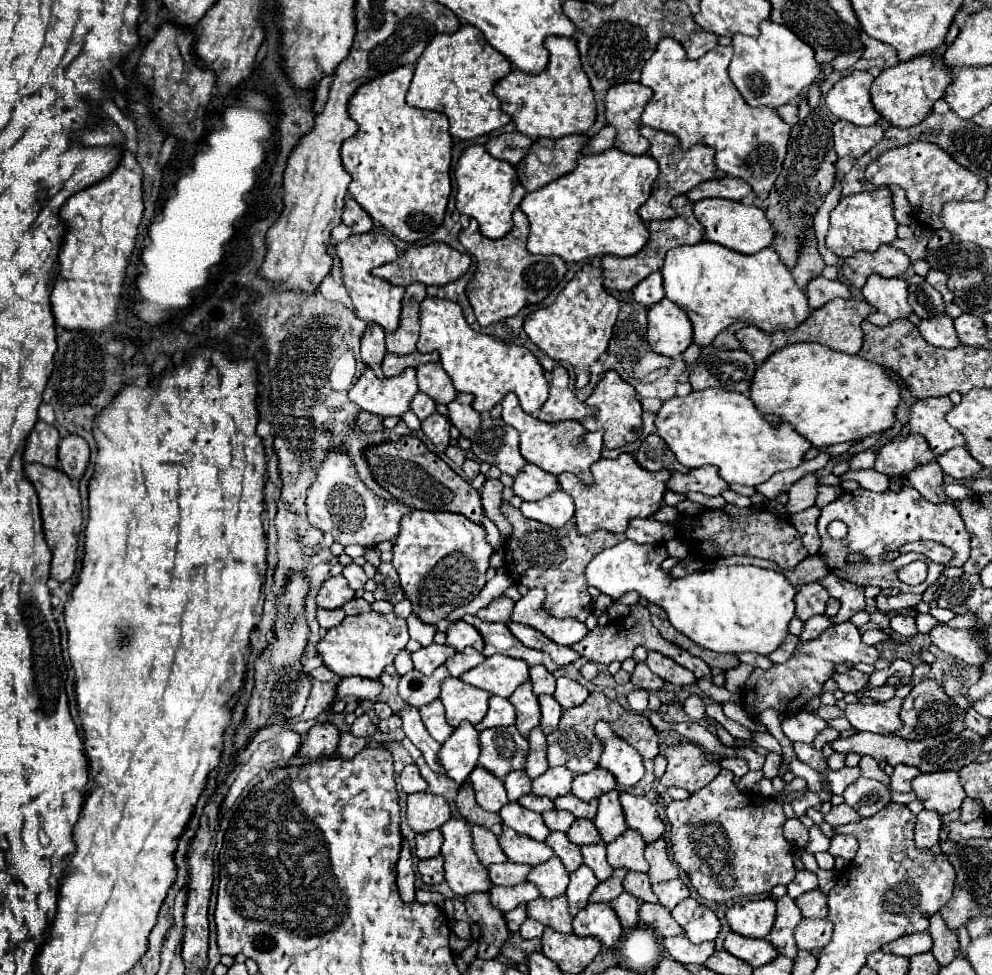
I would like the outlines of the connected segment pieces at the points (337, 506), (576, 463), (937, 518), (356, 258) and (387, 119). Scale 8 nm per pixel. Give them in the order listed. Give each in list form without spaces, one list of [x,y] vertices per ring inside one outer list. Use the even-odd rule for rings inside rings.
[[[334,447],[326,453],[322,467],[316,471],[316,479],[308,489],[306,497],[306,515],[314,527],[324,533],[330,533],[340,545],[362,545],[366,549],[376,547],[386,539],[396,539],[400,531],[400,519],[412,509],[402,501],[386,501],[374,495],[356,473],[354,463],[348,453],[340,447]]]
[[[508,393],[502,399],[502,419],[512,425],[520,433],[520,453],[522,457],[540,467],[542,471],[548,471],[552,475],[560,475],[564,471],[570,471],[580,477],[584,485],[590,485],[594,479],[590,475],[590,465],[596,463],[602,457],[602,431],[586,431],[580,421],[560,421],[560,423],[544,423],[528,413],[522,411],[518,405],[518,397],[514,393]]]
[[[910,485],[902,487],[898,493],[886,491],[886,493],[872,493],[866,489],[856,489],[856,491],[844,491],[844,497],[838,497],[832,501],[828,507],[822,509],[822,515],[818,519],[818,533],[820,533],[820,551],[818,555],[826,561],[830,573],[834,573],[840,579],[846,579],[854,585],[868,587],[876,585],[880,589],[884,587],[896,587],[902,593],[924,593],[936,579],[926,579],[924,583],[912,587],[904,585],[898,581],[896,571],[904,563],[895,561],[884,561],[884,555],[888,551],[897,550],[898,547],[910,543],[910,541],[936,541],[952,549],[954,557],[952,563],[954,567],[962,567],[970,555],[970,535],[958,515],[958,509],[952,505],[952,501],[946,503],[930,503],[924,499],[918,491],[914,491]],[[840,519],[848,527],[848,535],[844,539],[832,539],[828,535],[828,525],[830,521]],[[848,555],[860,555],[864,559],[864,565],[850,565],[846,561]]]
[[[370,231],[370,233],[362,233],[362,235],[350,235],[346,241],[338,243],[336,255],[340,257],[344,287],[352,299],[356,315],[368,323],[380,325],[386,331],[396,331],[398,321],[400,321],[400,301],[404,295],[404,287],[390,285],[384,279],[370,275],[370,271],[374,267],[390,263],[398,257],[396,245],[386,235]]]
[[[402,65],[362,85],[348,101],[348,113],[358,123],[358,131],[340,149],[342,165],[352,177],[348,193],[374,221],[408,243],[426,239],[442,225],[452,161],[446,115],[410,107],[404,101],[410,81],[412,69]]]

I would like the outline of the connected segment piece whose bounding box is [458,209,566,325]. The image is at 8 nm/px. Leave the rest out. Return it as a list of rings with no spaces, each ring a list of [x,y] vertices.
[[[520,209],[512,213],[512,219],[514,227],[502,239],[488,239],[480,235],[478,223],[474,219],[470,219],[470,225],[458,235],[462,247],[476,263],[474,277],[466,285],[466,295],[480,325],[490,325],[494,321],[514,317],[522,307],[540,303],[566,273],[566,263],[556,255],[532,255],[526,249],[528,219]]]

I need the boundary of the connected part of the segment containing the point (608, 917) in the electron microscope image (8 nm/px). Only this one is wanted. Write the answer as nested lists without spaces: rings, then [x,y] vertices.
[[[590,903],[572,921],[572,933],[578,937],[594,937],[604,947],[612,949],[622,935],[622,927],[610,905]]]

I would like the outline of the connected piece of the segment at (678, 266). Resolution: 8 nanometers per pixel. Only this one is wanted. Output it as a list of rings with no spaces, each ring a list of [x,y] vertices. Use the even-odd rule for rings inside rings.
[[[700,241],[696,245],[682,245],[682,247],[670,249],[666,253],[666,259],[664,259],[664,265],[660,271],[664,277],[664,295],[688,313],[688,317],[694,325],[694,341],[700,347],[710,345],[712,339],[724,327],[728,327],[736,321],[744,321],[748,325],[754,325],[762,331],[772,333],[772,331],[786,331],[786,329],[798,327],[810,315],[810,307],[808,307],[808,299],[806,299],[804,291],[794,283],[790,271],[778,259],[778,255],[774,255],[772,247],[762,249],[754,255],[742,255],[742,253],[730,251],[718,243]]]

